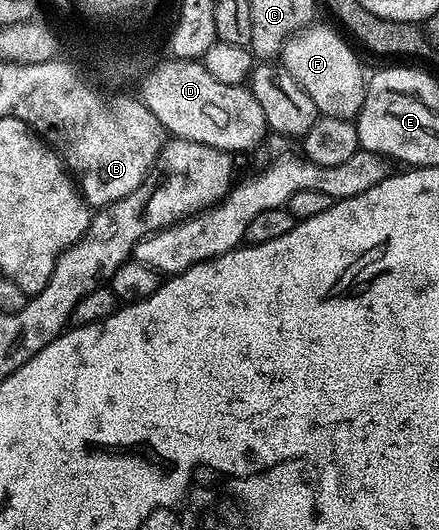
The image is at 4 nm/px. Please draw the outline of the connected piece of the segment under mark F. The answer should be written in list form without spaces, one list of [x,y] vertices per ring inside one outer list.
[[[317,26],[304,27],[285,42],[279,56],[280,66],[285,67],[295,81],[299,81],[303,93],[315,101],[321,115],[356,120],[365,100],[367,70],[360,57],[349,48],[350,40],[336,26]]]

